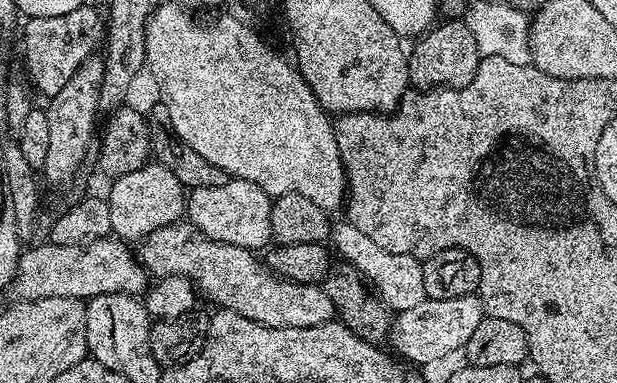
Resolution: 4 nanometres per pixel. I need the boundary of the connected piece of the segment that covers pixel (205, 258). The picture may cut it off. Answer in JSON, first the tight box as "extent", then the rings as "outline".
{"extent":[138,223,336,327],"outline":[[[177,223],[175,225],[167,225],[166,227],[158,227],[158,231],[150,231],[150,235],[146,235],[138,245],[138,256],[140,258],[141,265],[148,270],[149,274],[153,278],[159,279],[161,277],[169,277],[172,273],[174,275],[182,275],[183,277],[189,277],[193,286],[198,290],[201,298],[209,297],[213,301],[213,306],[229,309],[234,311],[238,315],[242,315],[246,319],[250,319],[254,323],[259,325],[265,325],[266,327],[318,327],[324,325],[326,322],[333,320],[336,317],[336,308],[334,303],[330,299],[328,292],[320,285],[307,285],[306,283],[294,283],[288,281],[284,277],[278,277],[275,273],[268,270],[267,265],[253,250],[243,249],[237,245],[231,245],[230,243],[222,243],[221,241],[211,241],[209,237],[202,236],[198,230],[191,223]]]}

